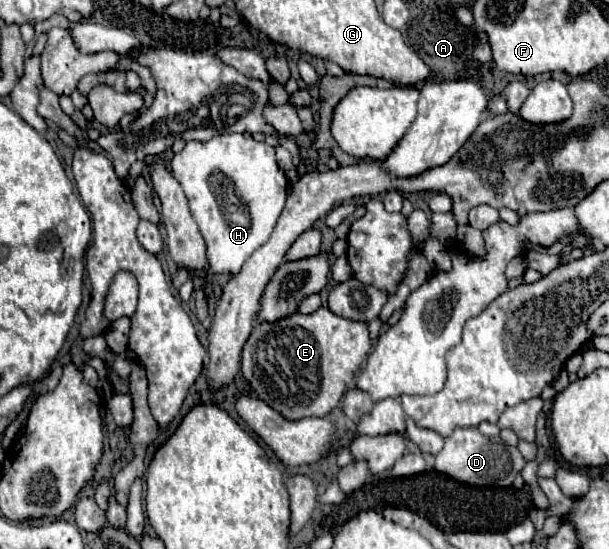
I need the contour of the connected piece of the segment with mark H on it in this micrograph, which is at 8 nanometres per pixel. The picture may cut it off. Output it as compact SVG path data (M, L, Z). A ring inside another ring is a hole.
M249 133L218 135L206 143L188 141L186 147L172 157L170 171L182 185L182 189L188 197L188 203L190 203L192 217L196 219L200 233L206 239L210 271L236 275L242 269L242 265L246 263L246 259L270 239L270 233L272 233L272 229L284 209L284 203L286 203L288 179L278 169L274 147L270 147L268 143L254 141Z

